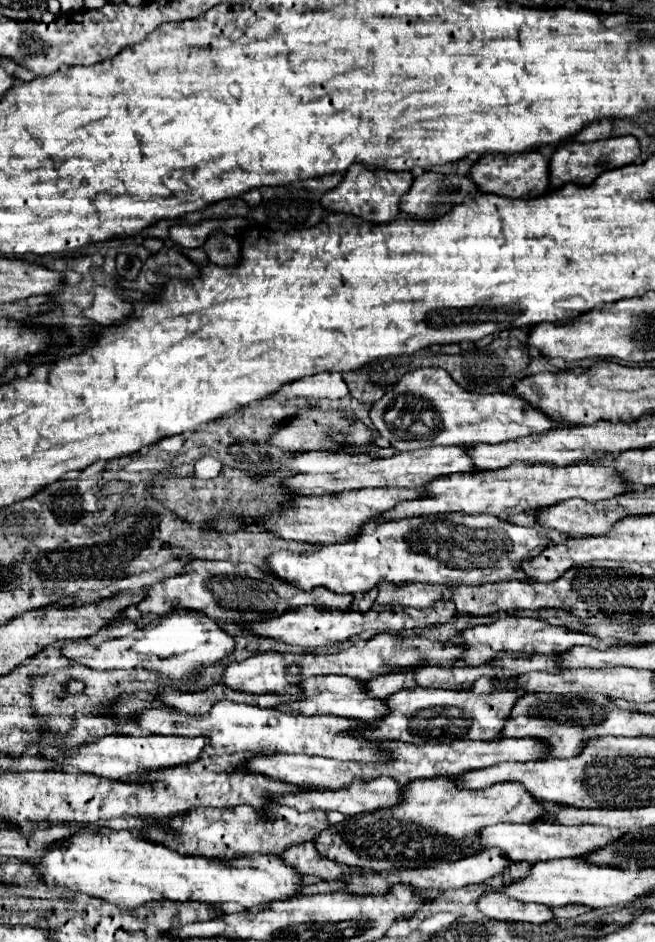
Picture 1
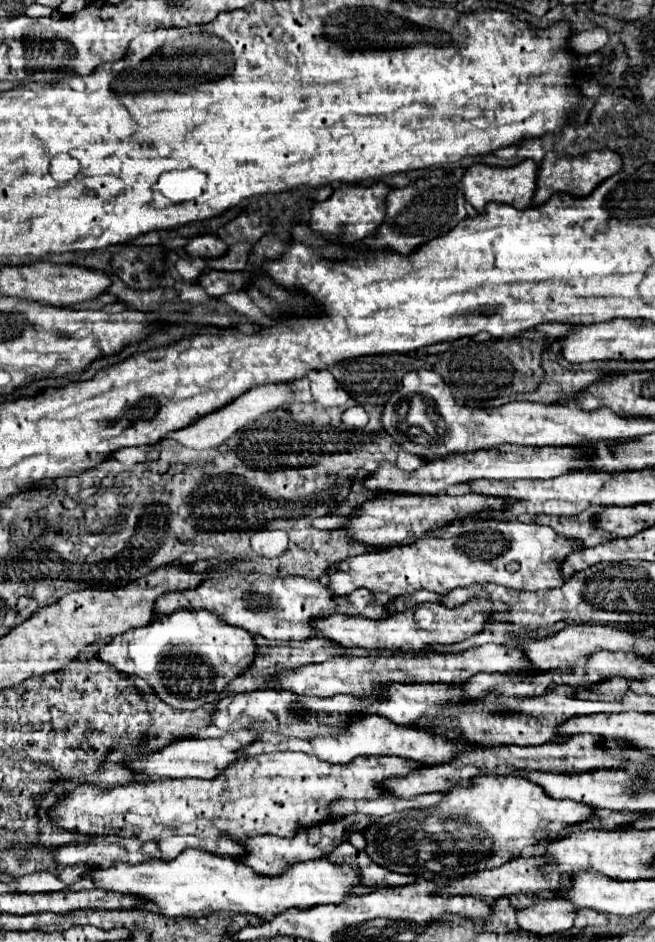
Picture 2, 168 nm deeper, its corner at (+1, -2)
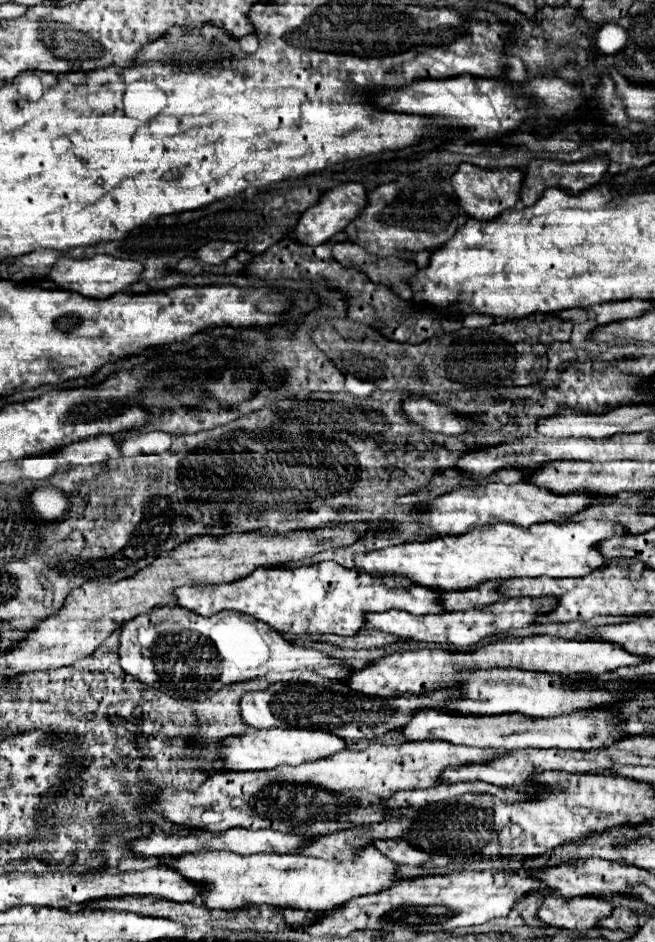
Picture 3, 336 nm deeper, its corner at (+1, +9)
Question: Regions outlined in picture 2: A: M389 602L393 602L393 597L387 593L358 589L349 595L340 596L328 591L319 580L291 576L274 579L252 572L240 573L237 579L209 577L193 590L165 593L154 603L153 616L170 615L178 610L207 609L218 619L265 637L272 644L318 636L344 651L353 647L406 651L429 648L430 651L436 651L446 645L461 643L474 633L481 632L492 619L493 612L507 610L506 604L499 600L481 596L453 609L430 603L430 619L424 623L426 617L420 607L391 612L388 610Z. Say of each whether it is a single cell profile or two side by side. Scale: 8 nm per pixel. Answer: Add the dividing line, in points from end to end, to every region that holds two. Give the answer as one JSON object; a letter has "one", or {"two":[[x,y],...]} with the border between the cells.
{"A":{"two":[[390,611],[386,617],[381,618],[341,613],[315,617],[311,625],[317,635]]}}

